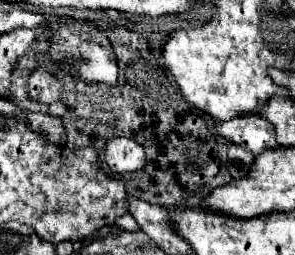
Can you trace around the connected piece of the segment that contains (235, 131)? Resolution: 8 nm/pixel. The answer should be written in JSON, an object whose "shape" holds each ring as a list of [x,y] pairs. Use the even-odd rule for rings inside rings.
{"shape":[[[257,114],[237,116],[227,122],[215,122],[215,130],[223,138],[243,146],[253,154],[261,154],[265,148],[277,148],[273,124]]]}

